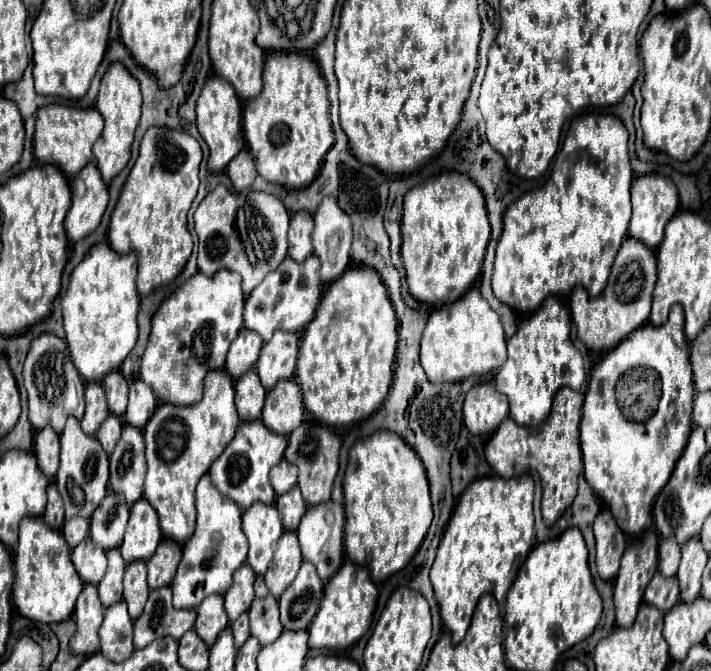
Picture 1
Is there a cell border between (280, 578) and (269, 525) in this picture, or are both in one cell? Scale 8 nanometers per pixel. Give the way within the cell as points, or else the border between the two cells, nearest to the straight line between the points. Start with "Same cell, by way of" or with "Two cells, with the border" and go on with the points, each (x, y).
Two cells, with the border (263, 575), (271, 564), (278, 540), (285, 530)

